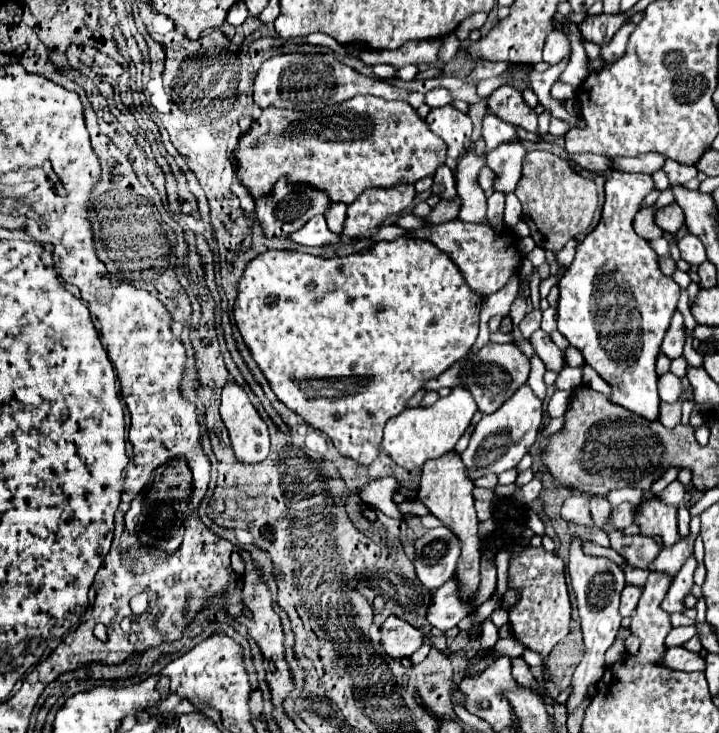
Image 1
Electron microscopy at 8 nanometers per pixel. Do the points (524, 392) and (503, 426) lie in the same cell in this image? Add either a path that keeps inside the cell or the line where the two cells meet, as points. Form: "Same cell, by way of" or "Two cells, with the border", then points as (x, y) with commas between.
Same cell, by way of (503, 420)

